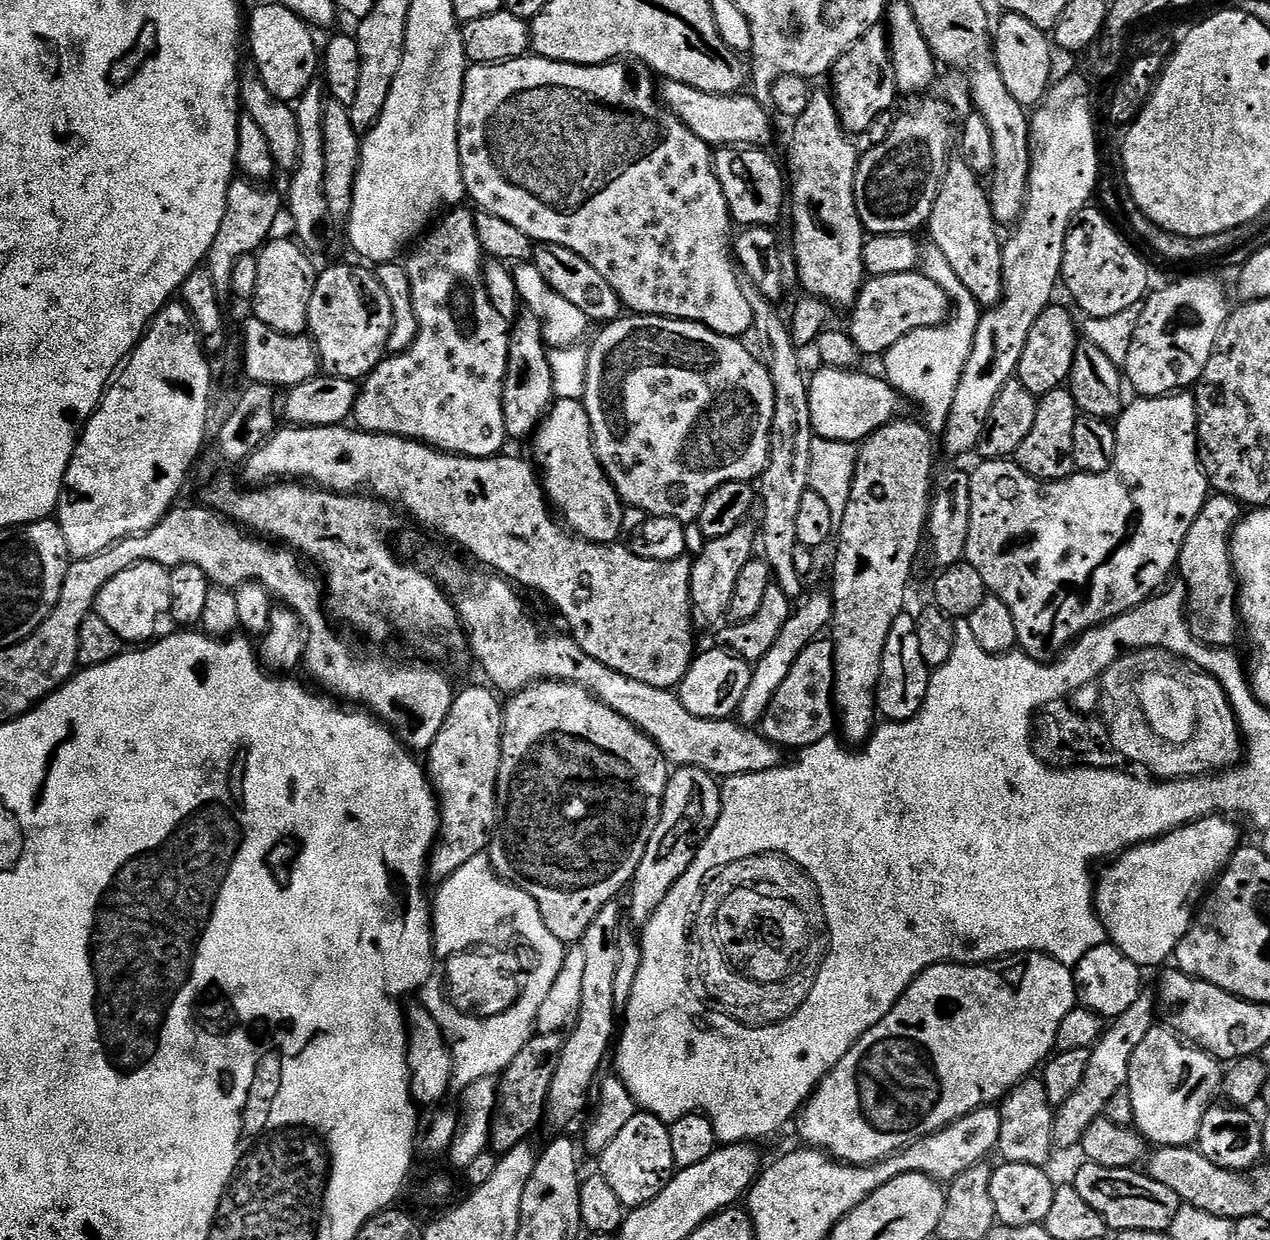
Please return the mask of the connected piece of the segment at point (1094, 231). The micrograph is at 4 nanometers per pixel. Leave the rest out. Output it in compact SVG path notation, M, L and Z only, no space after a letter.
M1089 206L1077 214L1072 222L1072 229L1066 238L1066 250L1062 254L1062 270L1060 271L1062 288L1072 295L1072 300L1085 312L1085 317L1093 320L1110 318L1122 314L1122 310L1130 310L1130 306L1140 304L1149 295L1148 268L1144 260L1120 237L1120 232L1096 209Z

